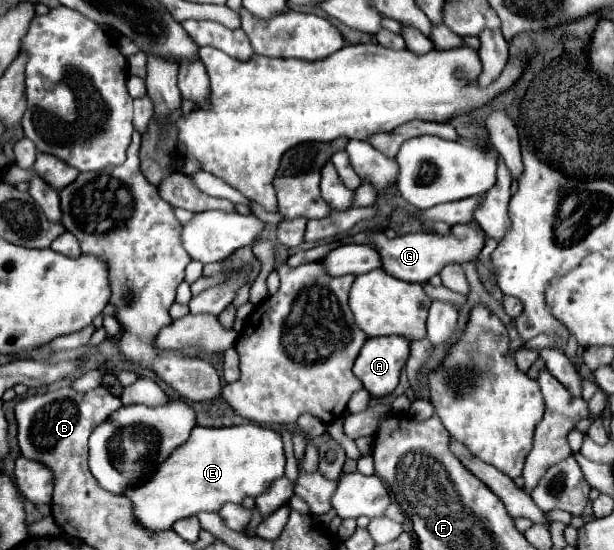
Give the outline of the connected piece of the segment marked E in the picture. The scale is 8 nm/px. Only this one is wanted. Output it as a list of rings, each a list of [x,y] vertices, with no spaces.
[[[252,422],[230,428],[194,426],[188,442],[160,462],[146,482],[124,490],[124,496],[132,502],[136,522],[158,532],[172,528],[180,518],[198,512],[218,512],[228,502],[240,504],[244,496],[262,494],[272,480],[284,476],[284,464],[282,438],[272,428]]]

